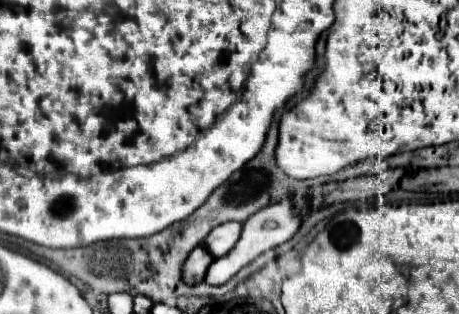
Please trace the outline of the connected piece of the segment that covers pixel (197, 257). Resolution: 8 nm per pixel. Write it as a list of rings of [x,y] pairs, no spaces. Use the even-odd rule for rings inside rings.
[[[198,245],[186,259],[186,263],[182,265],[182,281],[186,285],[196,285],[204,279],[204,273],[208,269],[208,265],[212,263],[212,257],[208,255],[208,251]]]

